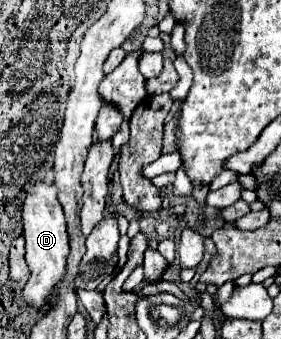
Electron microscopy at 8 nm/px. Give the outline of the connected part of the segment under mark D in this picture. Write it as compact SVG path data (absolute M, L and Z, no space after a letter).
M37 183L37 187L33 187L33 191L27 193L23 207L21 207L23 237L25 237L25 251L27 251L25 261L27 261L29 271L31 271L31 277L23 289L23 297L37 311L43 309L45 299L51 295L53 287L63 279L63 271L67 267L69 239L67 239L63 209L57 201L57 193L59 191L55 185Z

